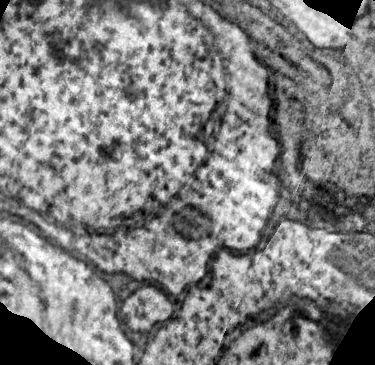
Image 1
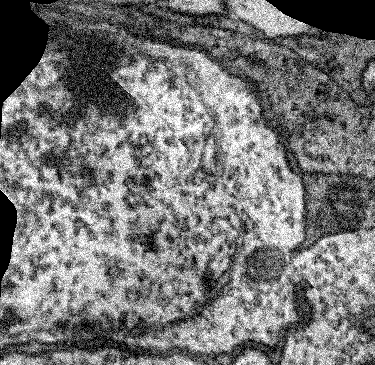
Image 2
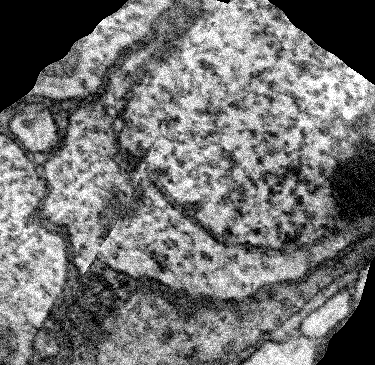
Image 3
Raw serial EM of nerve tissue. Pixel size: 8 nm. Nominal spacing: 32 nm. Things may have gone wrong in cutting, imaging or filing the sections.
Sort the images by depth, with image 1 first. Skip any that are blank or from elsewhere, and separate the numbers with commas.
1, 2, 3

